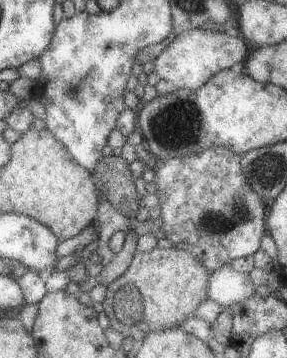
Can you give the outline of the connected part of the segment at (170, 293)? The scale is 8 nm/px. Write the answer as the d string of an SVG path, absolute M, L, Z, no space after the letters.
M153 248L148 252L136 250L128 269L106 286L104 311L110 313L115 293L131 285L143 299L142 321L152 329L176 328L185 319L194 316L196 308L207 299L206 286L210 272L199 264L191 253L178 248Z

